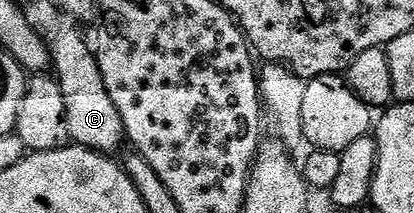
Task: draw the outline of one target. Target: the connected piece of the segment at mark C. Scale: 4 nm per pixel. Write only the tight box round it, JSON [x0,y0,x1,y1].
[50,30,125,155]

